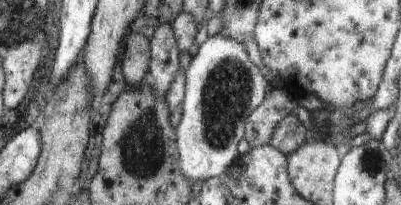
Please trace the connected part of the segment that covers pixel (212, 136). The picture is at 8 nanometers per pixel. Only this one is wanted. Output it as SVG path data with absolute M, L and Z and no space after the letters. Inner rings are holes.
M224 32L208 36L192 56L185 73L186 93L182 103L182 117L175 132L179 139L180 173L186 179L198 182L223 175L224 171L235 163L238 155L236 145L244 137L244 123L266 95L266 79L262 77L258 67L250 61L248 53L236 41L236 37L228 37Z

